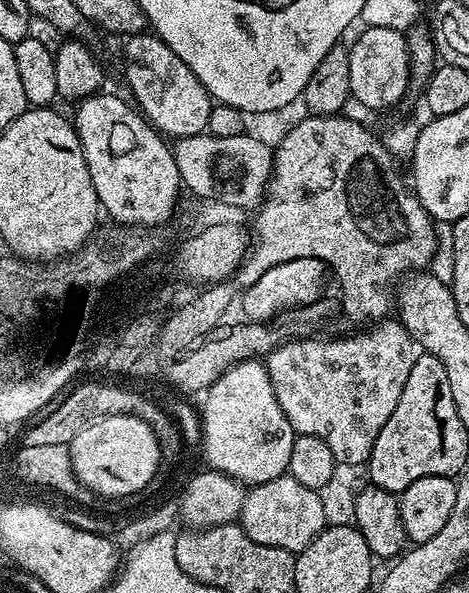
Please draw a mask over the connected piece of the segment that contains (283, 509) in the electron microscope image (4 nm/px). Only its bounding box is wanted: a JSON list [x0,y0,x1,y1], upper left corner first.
[240,474,327,553]

